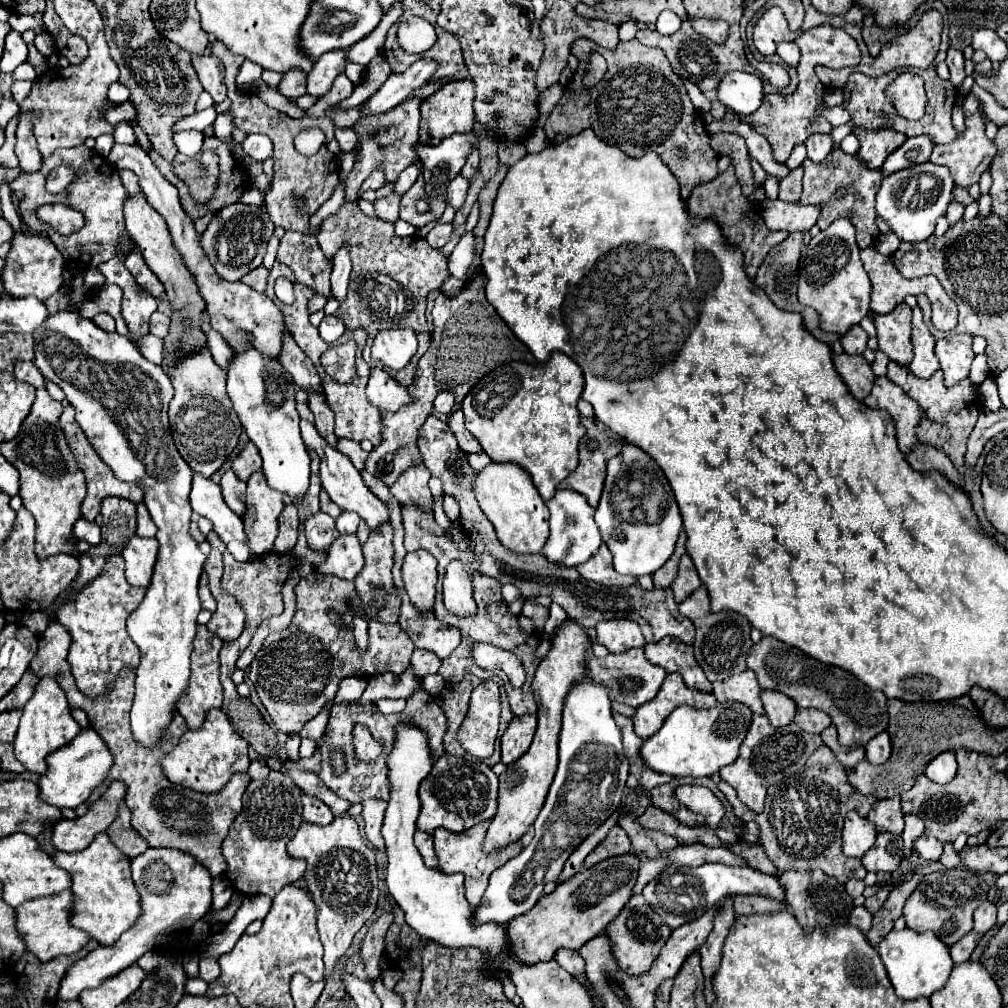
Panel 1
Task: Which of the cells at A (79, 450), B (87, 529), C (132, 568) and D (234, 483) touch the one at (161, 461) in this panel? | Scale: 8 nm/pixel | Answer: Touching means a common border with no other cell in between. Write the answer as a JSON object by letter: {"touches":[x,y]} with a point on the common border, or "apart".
{"A":{"touches":[101,457]},"B":"apart","C":{"touches":[155,561]},"D":"apart"}

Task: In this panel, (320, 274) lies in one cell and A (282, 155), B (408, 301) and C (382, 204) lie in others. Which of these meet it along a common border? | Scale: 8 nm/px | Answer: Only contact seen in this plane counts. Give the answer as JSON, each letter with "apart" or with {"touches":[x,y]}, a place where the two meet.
{"A":{"touches":[297,231]},"B":{"touches":[321,248]},"C":"apart"}

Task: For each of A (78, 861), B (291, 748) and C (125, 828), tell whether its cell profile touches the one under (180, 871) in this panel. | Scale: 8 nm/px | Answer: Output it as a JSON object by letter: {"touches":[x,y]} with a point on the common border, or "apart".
{"A":{"touches":[141,908]},"B":"apart","C":{"touches":[140,854]}}

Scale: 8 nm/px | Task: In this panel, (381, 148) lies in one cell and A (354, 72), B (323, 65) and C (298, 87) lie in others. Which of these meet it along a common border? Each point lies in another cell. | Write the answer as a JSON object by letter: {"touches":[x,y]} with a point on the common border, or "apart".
{"A":"apart","B":"apart","C":"apart"}

